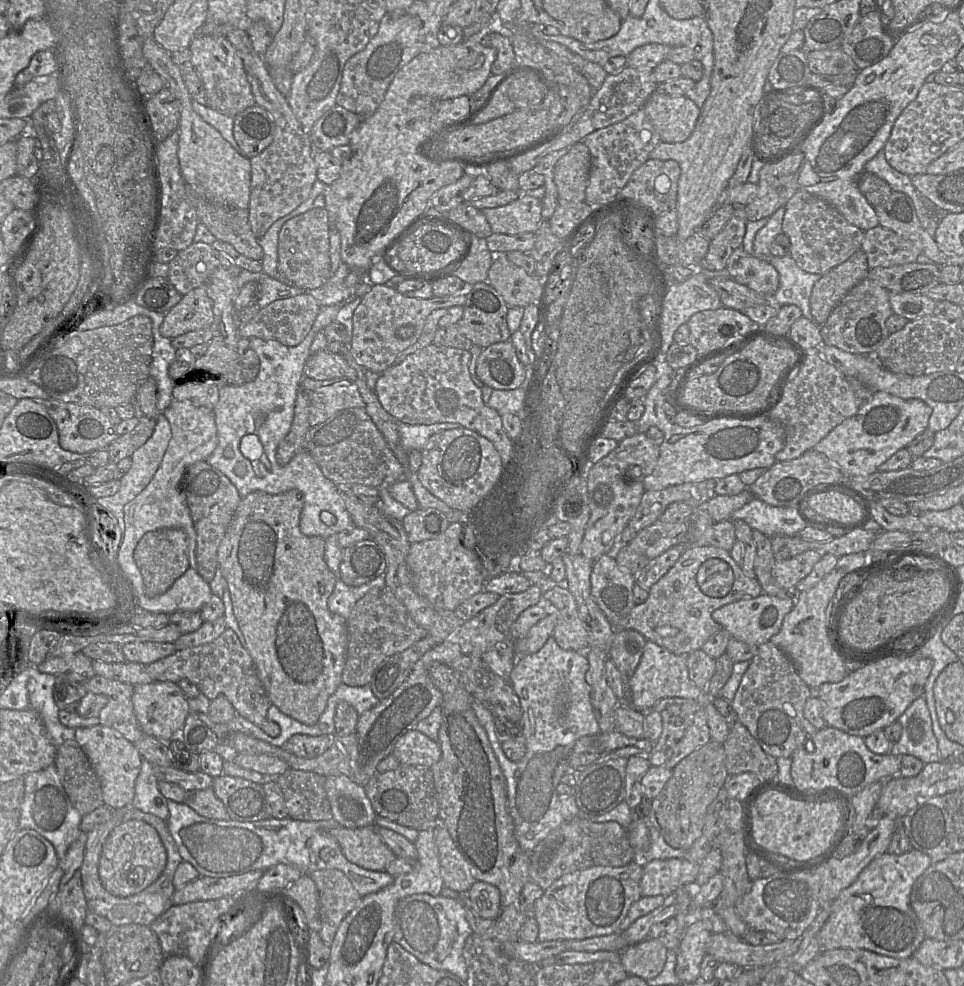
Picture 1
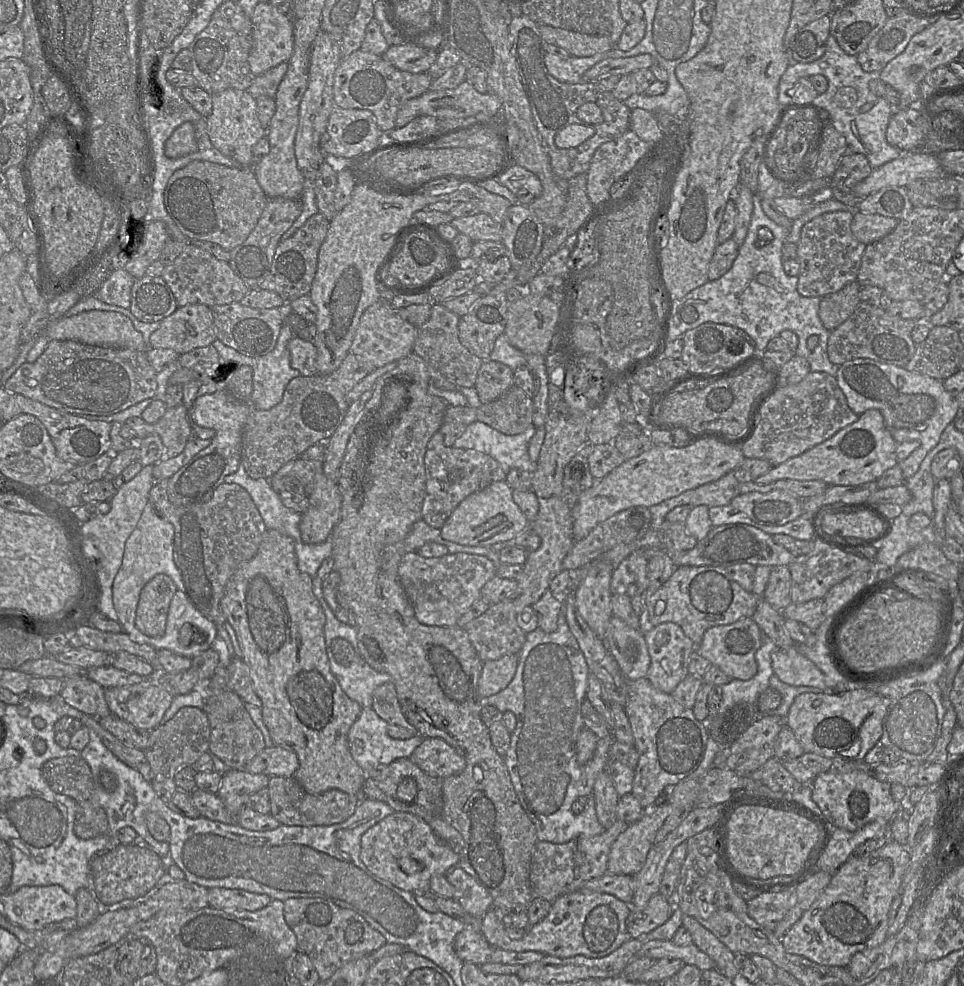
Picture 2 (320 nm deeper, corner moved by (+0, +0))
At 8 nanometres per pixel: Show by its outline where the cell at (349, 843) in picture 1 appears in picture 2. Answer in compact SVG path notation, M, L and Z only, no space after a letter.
M395 811L362 835L359 857L371 873L414 895L424 894L429 890L430 880L434 875L446 875L451 867L458 866L459 863L459 854L440 844L427 822L411 813Z

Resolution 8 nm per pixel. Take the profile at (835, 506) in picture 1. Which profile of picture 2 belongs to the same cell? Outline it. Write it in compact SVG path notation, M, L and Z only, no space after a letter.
M866 511L848 514L829 513L823 517L821 525L825 533L859 542L878 539L886 529L882 521Z

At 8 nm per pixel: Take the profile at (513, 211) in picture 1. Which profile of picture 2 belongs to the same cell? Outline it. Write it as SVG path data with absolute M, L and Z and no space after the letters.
M478 213L472 216L454 218L450 224L458 232L475 241L502 242L503 225L493 220L486 213Z

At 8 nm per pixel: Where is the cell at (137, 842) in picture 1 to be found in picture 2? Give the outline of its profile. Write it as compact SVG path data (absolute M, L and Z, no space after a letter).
M117 844L109 852L95 856L90 863L88 890L94 900L103 904L104 909L113 908L119 902L128 899L136 899L151 894L164 880L165 868L161 856L153 849L135 844Z

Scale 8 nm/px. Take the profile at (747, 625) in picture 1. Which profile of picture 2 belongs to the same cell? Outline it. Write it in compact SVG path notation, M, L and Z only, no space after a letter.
M744 617L728 625L713 626L704 633L698 653L733 679L748 680L758 670L755 654L763 642L763 632L753 617Z

